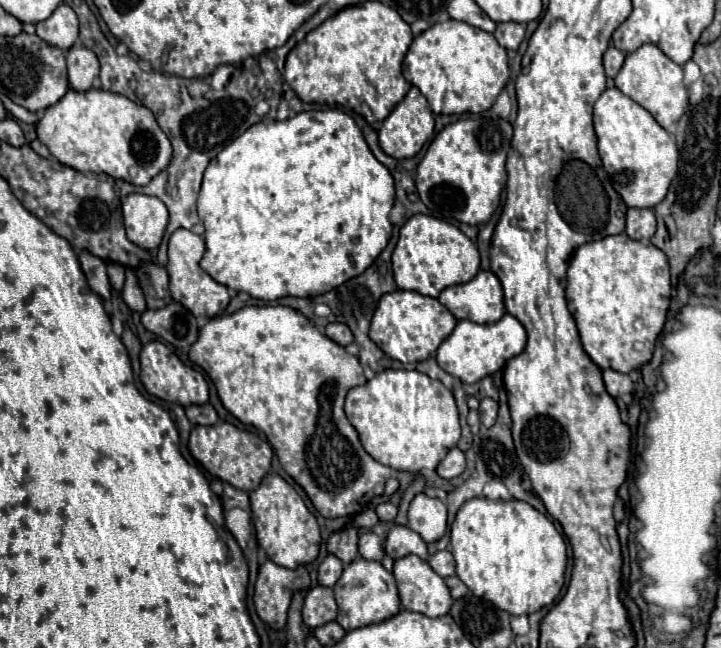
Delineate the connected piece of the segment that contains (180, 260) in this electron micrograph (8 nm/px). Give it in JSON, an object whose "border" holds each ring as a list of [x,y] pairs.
{"border":[[[177,229],[169,239],[169,281],[171,281],[171,297],[183,303],[195,317],[213,317],[223,311],[229,303],[229,293],[225,285],[213,281],[201,267],[199,261],[205,253],[205,241],[201,235],[191,233],[189,229]]]}

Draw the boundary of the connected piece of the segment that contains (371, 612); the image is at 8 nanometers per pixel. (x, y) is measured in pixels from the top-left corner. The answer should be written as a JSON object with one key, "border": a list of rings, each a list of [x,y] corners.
{"border":[[[363,557],[353,559],[349,565],[345,565],[343,575],[335,583],[333,591],[339,605],[337,623],[345,631],[363,627],[363,623],[379,623],[379,619],[387,619],[387,615],[395,615],[395,611],[401,611],[401,599],[393,573],[389,573],[379,561],[367,561]]]}

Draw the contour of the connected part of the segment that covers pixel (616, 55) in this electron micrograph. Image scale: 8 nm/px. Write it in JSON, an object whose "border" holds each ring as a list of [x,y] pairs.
{"border":[[[611,45],[603,55],[603,65],[605,65],[607,77],[615,77],[619,73],[619,69],[623,67],[623,61],[625,61],[625,53]]]}

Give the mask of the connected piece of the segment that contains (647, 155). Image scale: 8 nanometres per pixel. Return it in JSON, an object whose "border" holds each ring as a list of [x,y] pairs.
{"border":[[[617,87],[603,91],[597,99],[593,123],[603,167],[627,207],[655,207],[663,201],[673,177],[677,175],[679,151],[673,137],[653,119],[649,111],[623,95]]]}

